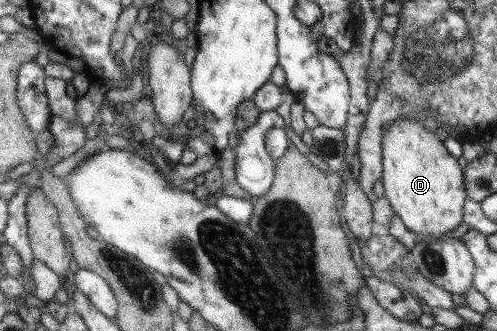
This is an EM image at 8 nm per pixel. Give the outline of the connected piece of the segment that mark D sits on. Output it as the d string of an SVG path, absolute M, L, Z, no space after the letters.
M396 120L384 132L383 186L395 214L417 235L442 235L463 221L464 171L436 134L421 123Z

